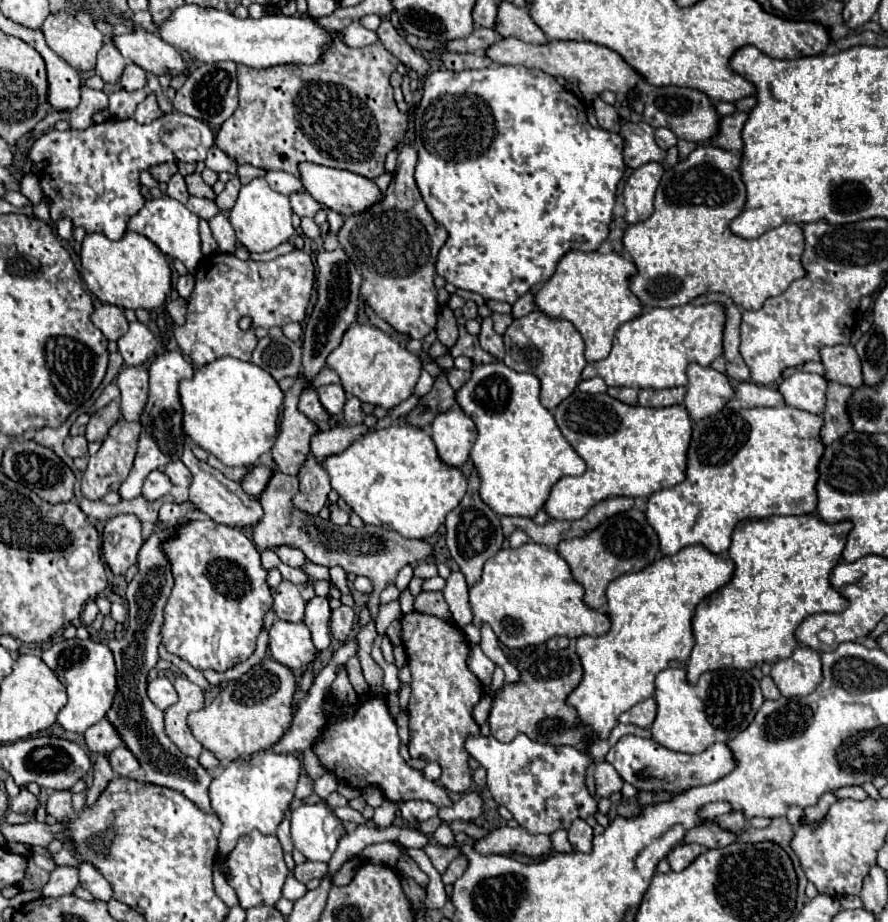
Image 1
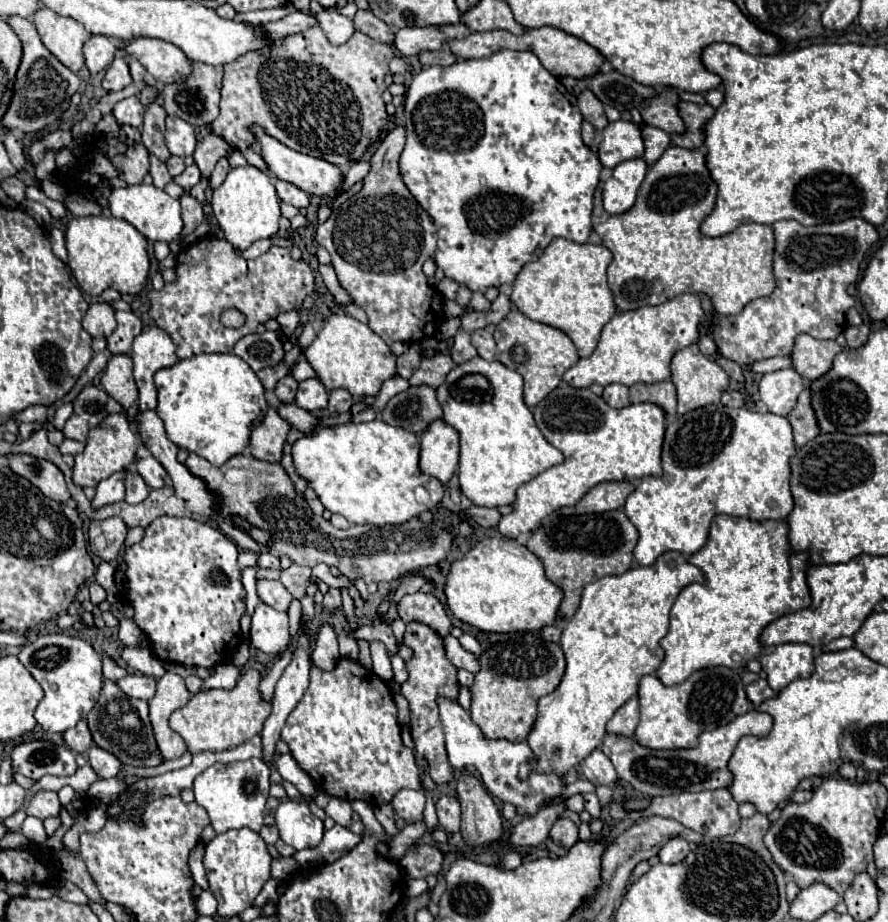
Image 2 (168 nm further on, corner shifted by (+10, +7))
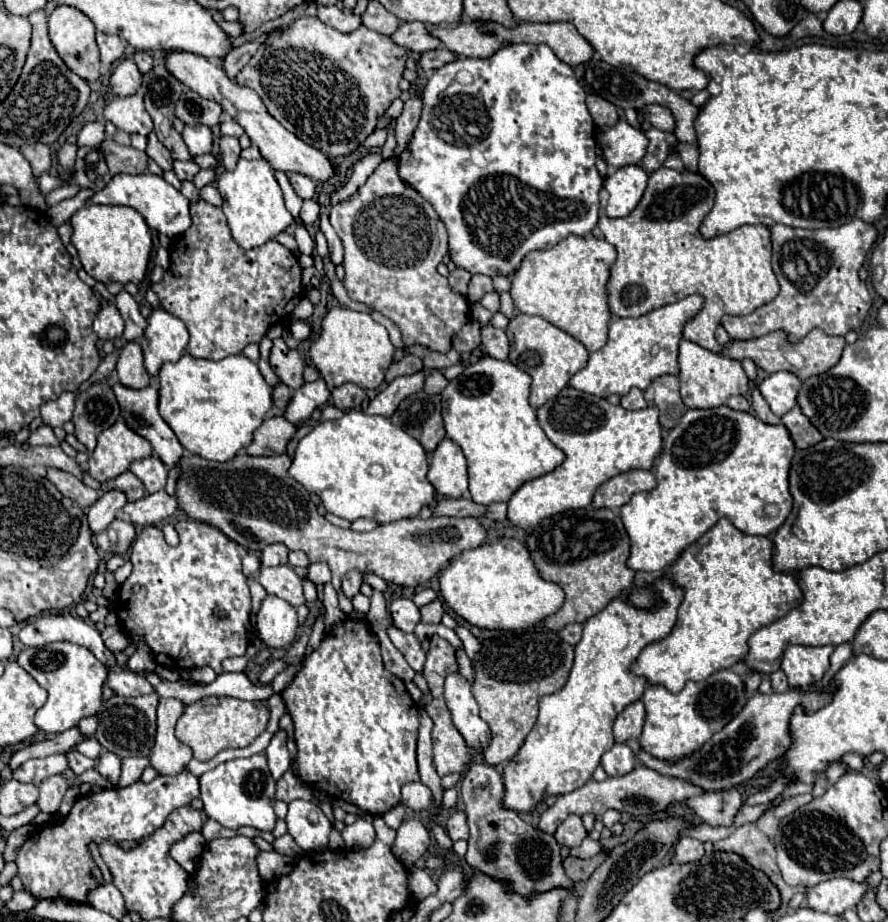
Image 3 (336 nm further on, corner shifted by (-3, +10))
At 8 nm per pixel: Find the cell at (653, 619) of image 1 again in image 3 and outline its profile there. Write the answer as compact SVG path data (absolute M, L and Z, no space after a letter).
M658 582L658 594L666 598L662 610L650 610L650 614L646 614L646 610L634 610L634 606L626 606L622 598L614 598L604 610L584 622L584 634L576 646L574 666L564 688L540 698L540 714L534 728L502 772L504 808L530 814L546 796L568 794L592 778L602 754L614 746L612 724L616 716L630 702L640 700L646 686L646 682L630 678L626 666L638 658L642 646L666 638L670 626L674 626L674 610L678 610L678 602L682 602L682 590Z

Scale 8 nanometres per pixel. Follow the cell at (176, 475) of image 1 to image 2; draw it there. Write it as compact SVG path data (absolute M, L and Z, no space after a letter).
M151 455L147 457L141 457L135 465L135 469L141 473L141 477L145 479L145 483L151 487L151 489L161 489L165 485L165 479L167 479L167 471L165 467Z

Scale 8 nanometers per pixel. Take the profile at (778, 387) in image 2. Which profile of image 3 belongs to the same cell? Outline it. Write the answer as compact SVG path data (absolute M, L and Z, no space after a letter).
M774 372L762 380L762 386L758 386L758 390L762 392L770 410L776 416L782 416L796 406L796 396L798 396L800 386L802 382L794 374Z

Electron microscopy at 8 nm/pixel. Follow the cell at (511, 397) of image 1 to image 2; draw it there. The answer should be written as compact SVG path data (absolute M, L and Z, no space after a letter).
M475 357L467 363L457 365L445 379L445 383L437 389L437 399L443 407L443 419L451 427L459 431L461 437L461 457L459 457L459 485L465 497L469 497L475 505L483 507L503 507L513 505L517 497L517 489L543 473L553 465L561 465L565 461L563 453L553 447L543 433L539 431L531 409L523 401L523 377L507 369L499 361L485 361L483 357Z

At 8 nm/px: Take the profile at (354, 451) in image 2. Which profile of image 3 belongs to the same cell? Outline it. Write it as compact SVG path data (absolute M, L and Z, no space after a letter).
M348 410L342 418L332 422L318 422L296 446L288 474L298 480L310 494L318 494L324 508L340 518L372 518L378 524L396 522L418 516L422 506L434 502L434 488L426 480L428 462L420 442L398 430L386 416L370 416L362 410Z

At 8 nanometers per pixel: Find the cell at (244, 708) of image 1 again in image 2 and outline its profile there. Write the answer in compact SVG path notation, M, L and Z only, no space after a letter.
M245 669L233 689L203 689L201 693L193 695L185 707L173 711L169 725L185 739L187 749L193 755L201 751L233 749L259 735L265 719L269 717L271 703L263 699L259 683L261 673L257 669Z

